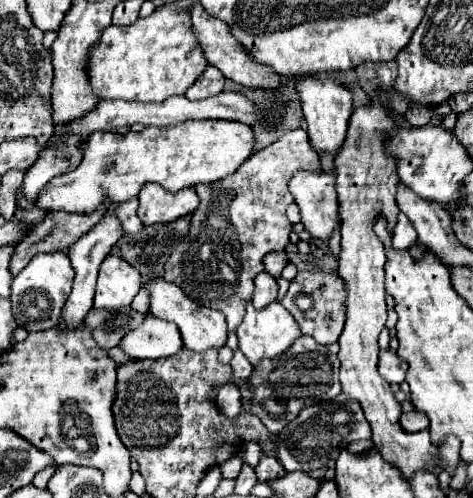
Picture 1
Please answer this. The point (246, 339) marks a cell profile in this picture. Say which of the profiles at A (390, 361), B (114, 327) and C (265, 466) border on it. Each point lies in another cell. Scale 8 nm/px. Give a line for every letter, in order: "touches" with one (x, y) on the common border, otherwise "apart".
A: apart
B: apart
C: apart

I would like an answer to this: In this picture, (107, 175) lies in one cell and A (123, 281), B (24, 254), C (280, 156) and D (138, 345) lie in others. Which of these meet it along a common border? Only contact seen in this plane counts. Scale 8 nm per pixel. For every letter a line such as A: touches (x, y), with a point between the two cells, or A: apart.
A: apart
B: touches (80, 213)
C: touches (226, 175)
D: apart

